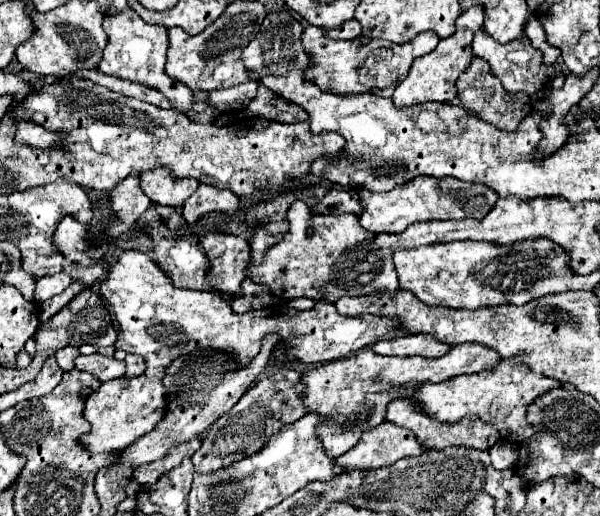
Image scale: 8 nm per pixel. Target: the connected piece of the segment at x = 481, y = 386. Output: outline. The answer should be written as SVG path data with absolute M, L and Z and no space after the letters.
M507 358L501 360L501 364L495 366L495 370L483 374L465 374L439 384L425 382L425 386L419 386L413 400L417 400L419 408L425 414L437 416L443 422L459 422L465 414L471 412L479 414L479 418L483 418L483 422L487 424L493 424L507 442L519 444L537 434L535 426L527 422L527 406L535 398L539 398L539 394L545 394L553 388L561 388L561 382L543 374L535 374L519 358Z

